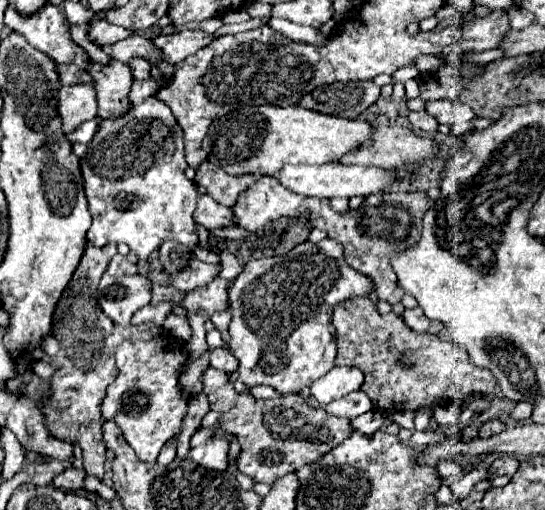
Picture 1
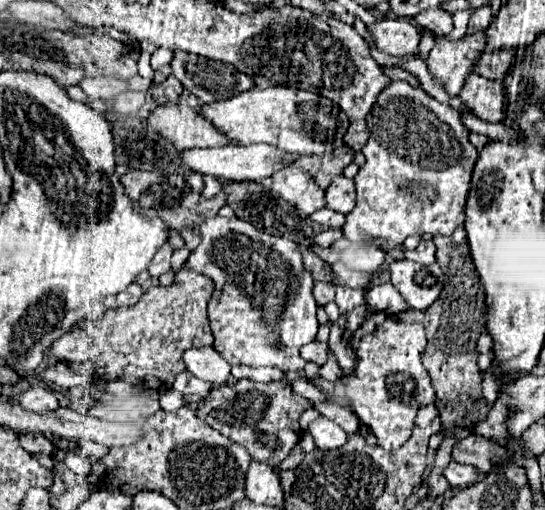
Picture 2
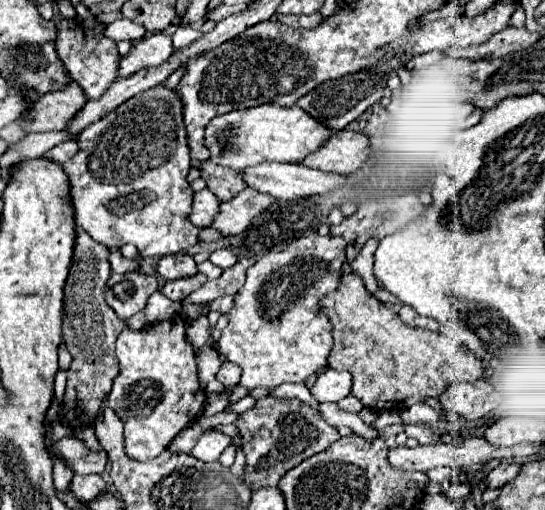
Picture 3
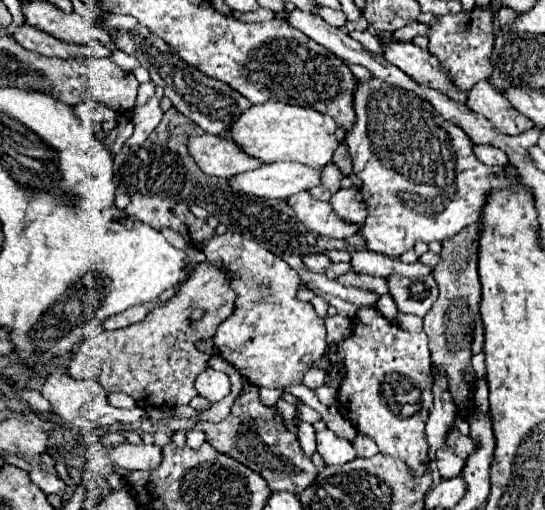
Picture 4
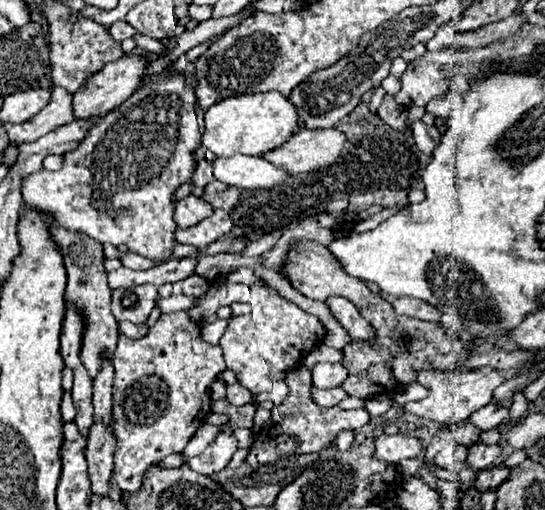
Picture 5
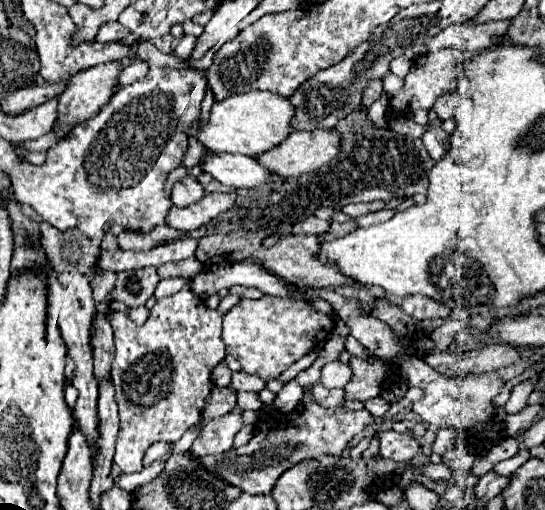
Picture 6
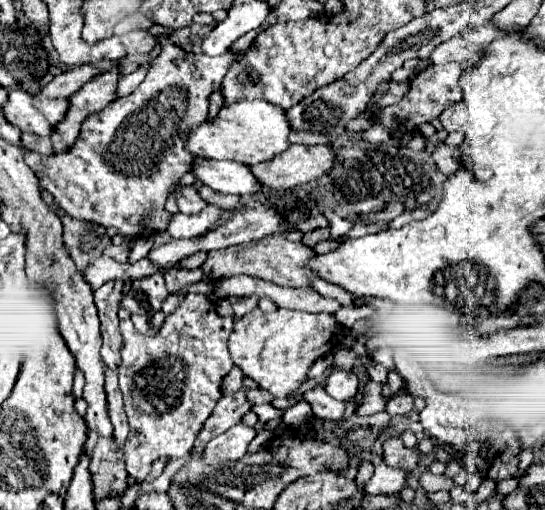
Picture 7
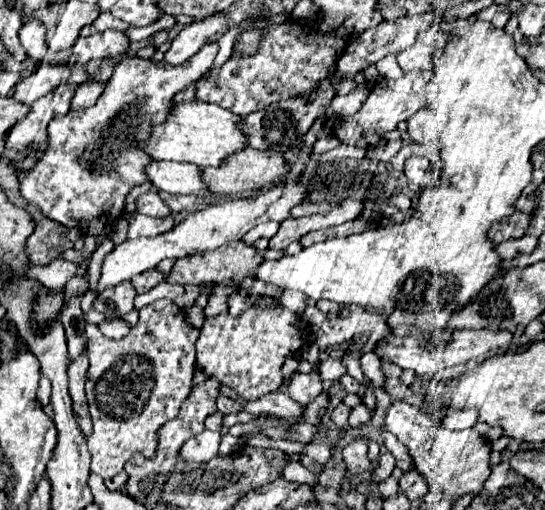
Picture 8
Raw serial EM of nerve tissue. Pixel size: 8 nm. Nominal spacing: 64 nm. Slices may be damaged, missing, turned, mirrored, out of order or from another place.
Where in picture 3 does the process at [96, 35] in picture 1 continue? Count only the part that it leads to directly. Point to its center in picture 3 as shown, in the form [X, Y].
[124, 29]

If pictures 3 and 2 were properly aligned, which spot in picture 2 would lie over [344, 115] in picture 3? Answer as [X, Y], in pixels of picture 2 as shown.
[208, 94]

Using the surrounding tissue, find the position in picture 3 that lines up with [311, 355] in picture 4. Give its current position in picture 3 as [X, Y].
[233, 355]

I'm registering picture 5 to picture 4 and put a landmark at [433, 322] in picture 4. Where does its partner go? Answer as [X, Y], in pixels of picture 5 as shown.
[114, 331]

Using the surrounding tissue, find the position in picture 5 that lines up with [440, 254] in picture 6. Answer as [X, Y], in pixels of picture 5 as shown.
[432, 254]

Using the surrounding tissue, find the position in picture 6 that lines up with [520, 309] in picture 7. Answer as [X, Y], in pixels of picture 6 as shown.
[511, 298]

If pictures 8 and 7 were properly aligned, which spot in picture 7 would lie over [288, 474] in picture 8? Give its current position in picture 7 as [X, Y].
[322, 469]

